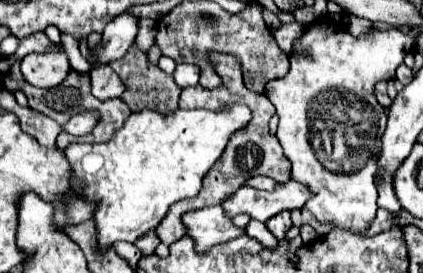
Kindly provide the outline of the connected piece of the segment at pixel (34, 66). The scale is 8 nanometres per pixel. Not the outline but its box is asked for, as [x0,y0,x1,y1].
[22,51,70,87]

